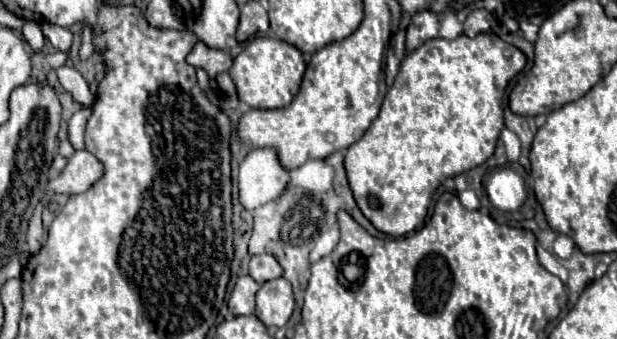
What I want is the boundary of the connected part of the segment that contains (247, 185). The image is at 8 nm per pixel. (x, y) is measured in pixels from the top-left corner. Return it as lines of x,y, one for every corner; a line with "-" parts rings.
256,148
239,166
239,200
246,210
274,202
286,192
290,170
286,170
272,148

